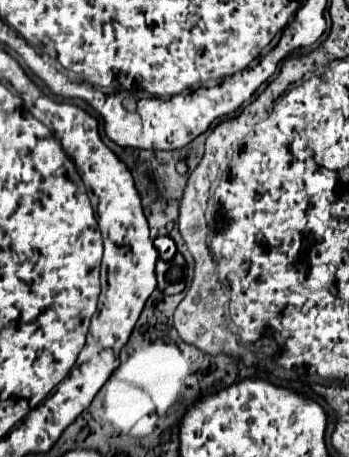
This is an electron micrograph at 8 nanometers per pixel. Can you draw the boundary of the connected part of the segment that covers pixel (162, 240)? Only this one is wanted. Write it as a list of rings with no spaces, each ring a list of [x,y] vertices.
[[[170,236],[156,238],[154,246],[156,246],[156,250],[158,250],[158,254],[160,254],[162,260],[172,260],[174,254],[176,254],[176,244],[174,244],[174,240]]]

